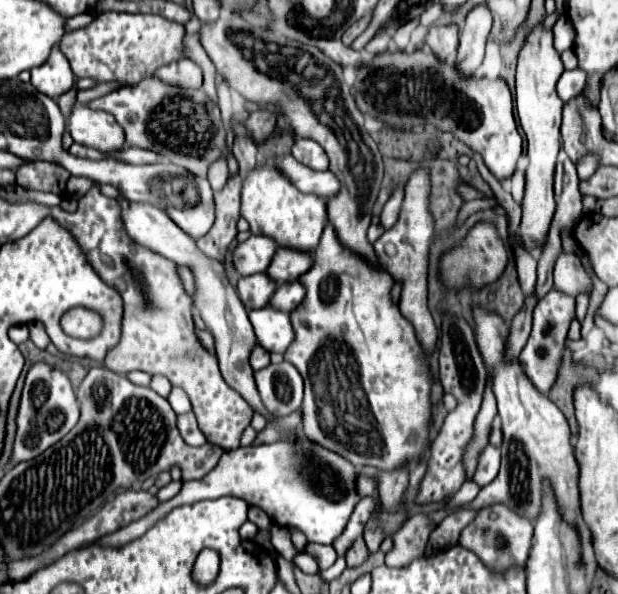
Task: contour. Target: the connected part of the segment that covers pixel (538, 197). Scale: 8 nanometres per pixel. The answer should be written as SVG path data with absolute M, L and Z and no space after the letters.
M543 22L535 24L535 28L525 36L525 42L517 56L517 114L521 128L527 136L527 154L529 166L525 172L525 198L523 198L523 218L519 224L519 234L525 248L537 254L549 230L549 224L555 214L555 198L553 198L553 172L559 152L559 126L561 126L561 108L563 100L557 96L557 80L563 74L563 64L559 52L553 46L553 30L545 28Z

